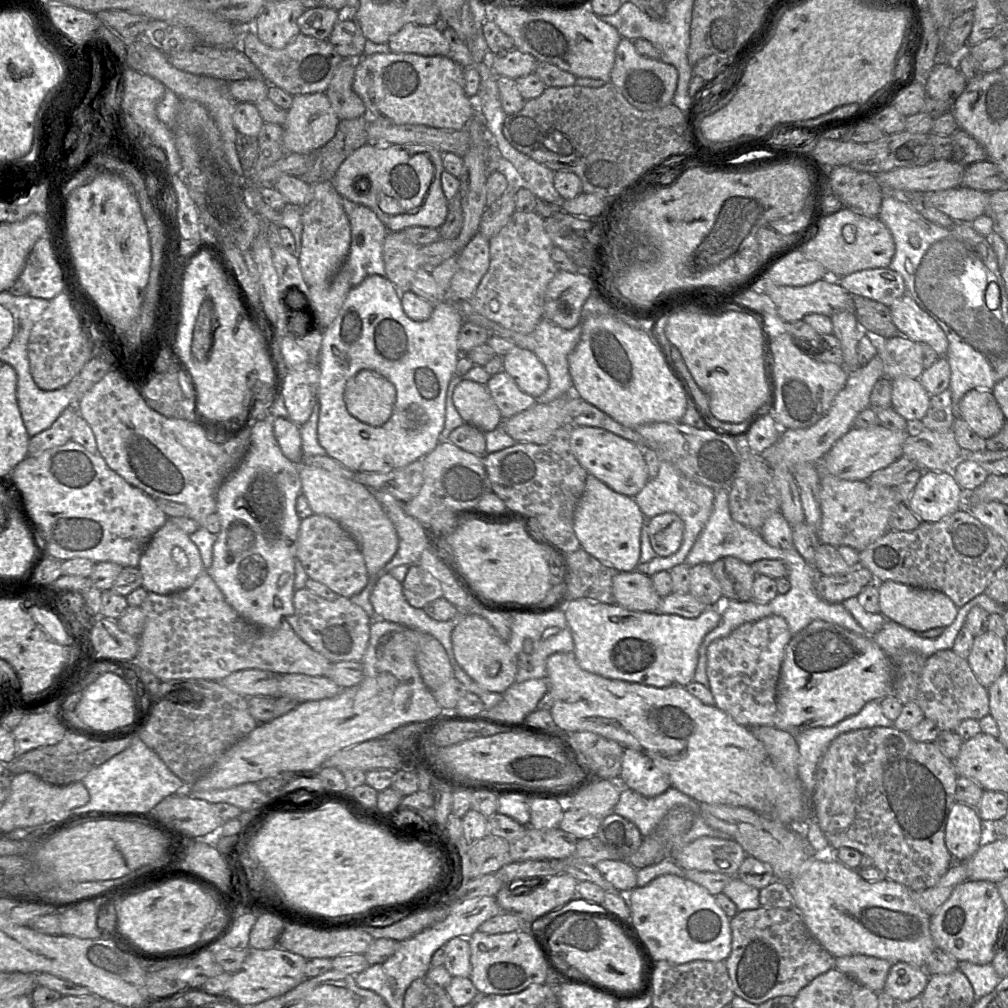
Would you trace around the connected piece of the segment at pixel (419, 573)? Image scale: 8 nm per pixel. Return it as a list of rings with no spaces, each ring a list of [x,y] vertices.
[[[418,564],[409,566],[401,583],[406,600],[415,608],[423,608],[427,603],[443,597],[439,580]]]

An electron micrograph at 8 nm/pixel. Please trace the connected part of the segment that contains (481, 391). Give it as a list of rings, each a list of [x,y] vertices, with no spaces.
[[[470,380],[461,381],[455,388],[453,404],[464,420],[484,433],[502,423],[502,416],[486,385]]]

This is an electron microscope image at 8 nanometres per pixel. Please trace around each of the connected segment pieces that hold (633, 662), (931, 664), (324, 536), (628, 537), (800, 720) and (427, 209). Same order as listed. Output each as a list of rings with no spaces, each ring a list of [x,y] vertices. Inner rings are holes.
[[[575,599],[566,603],[565,617],[579,666],[605,678],[657,688],[687,686],[693,681],[704,637],[718,626],[721,610],[709,607],[697,618],[632,611],[617,604]]]
[[[950,650],[928,657],[922,669],[914,701],[925,718],[937,723],[940,731],[954,731],[966,719],[980,720],[989,714],[987,689],[980,684],[968,661]]]
[[[313,513],[301,519],[296,557],[309,578],[326,585],[337,595],[350,598],[368,583],[369,574],[358,543],[343,526],[328,516]]]
[[[588,474],[573,517],[573,529],[581,547],[603,565],[618,571],[633,571],[640,564],[640,541],[644,515],[634,497],[615,492]]]
[[[814,620],[792,636],[786,647],[777,688],[777,711],[773,725],[796,736],[807,729],[831,727],[857,714],[866,703],[880,701],[892,694],[894,666],[892,659],[869,635],[858,635],[839,625]]]
[[[366,143],[342,162],[333,178],[333,185],[342,198],[371,209],[388,231],[398,232],[414,226],[438,229],[446,220],[449,205],[441,183],[442,158],[442,152],[425,144]]]

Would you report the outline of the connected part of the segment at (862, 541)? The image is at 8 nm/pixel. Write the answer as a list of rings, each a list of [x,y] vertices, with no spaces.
[[[829,473],[820,475],[821,521],[816,531],[820,543],[865,550],[889,531],[889,519],[901,502],[895,487],[876,485],[867,480],[849,481]]]

